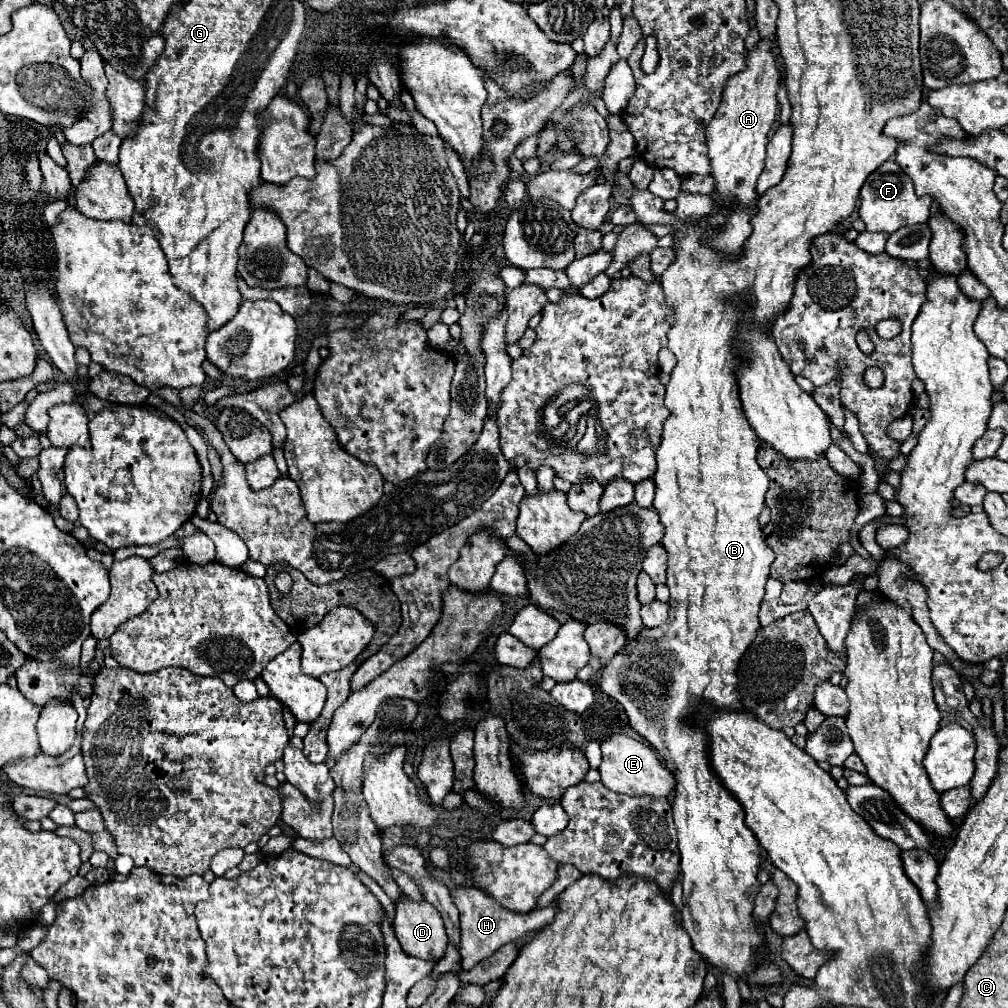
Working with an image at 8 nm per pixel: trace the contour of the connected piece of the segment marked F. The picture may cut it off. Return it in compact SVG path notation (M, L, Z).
M891 160L883 162L875 172L869 174L861 188L859 196L859 218L865 222L869 232L895 232L903 226L911 224L921 224L929 220L929 208L931 208L931 198L923 196L917 198L913 192L913 182L911 178Z

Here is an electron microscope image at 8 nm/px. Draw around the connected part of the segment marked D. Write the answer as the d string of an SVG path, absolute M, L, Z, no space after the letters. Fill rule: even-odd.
M401 894L395 902L393 928L407 954L435 960L445 954L447 932L443 928L443 920L433 904L427 904L427 900L413 902L409 896Z

